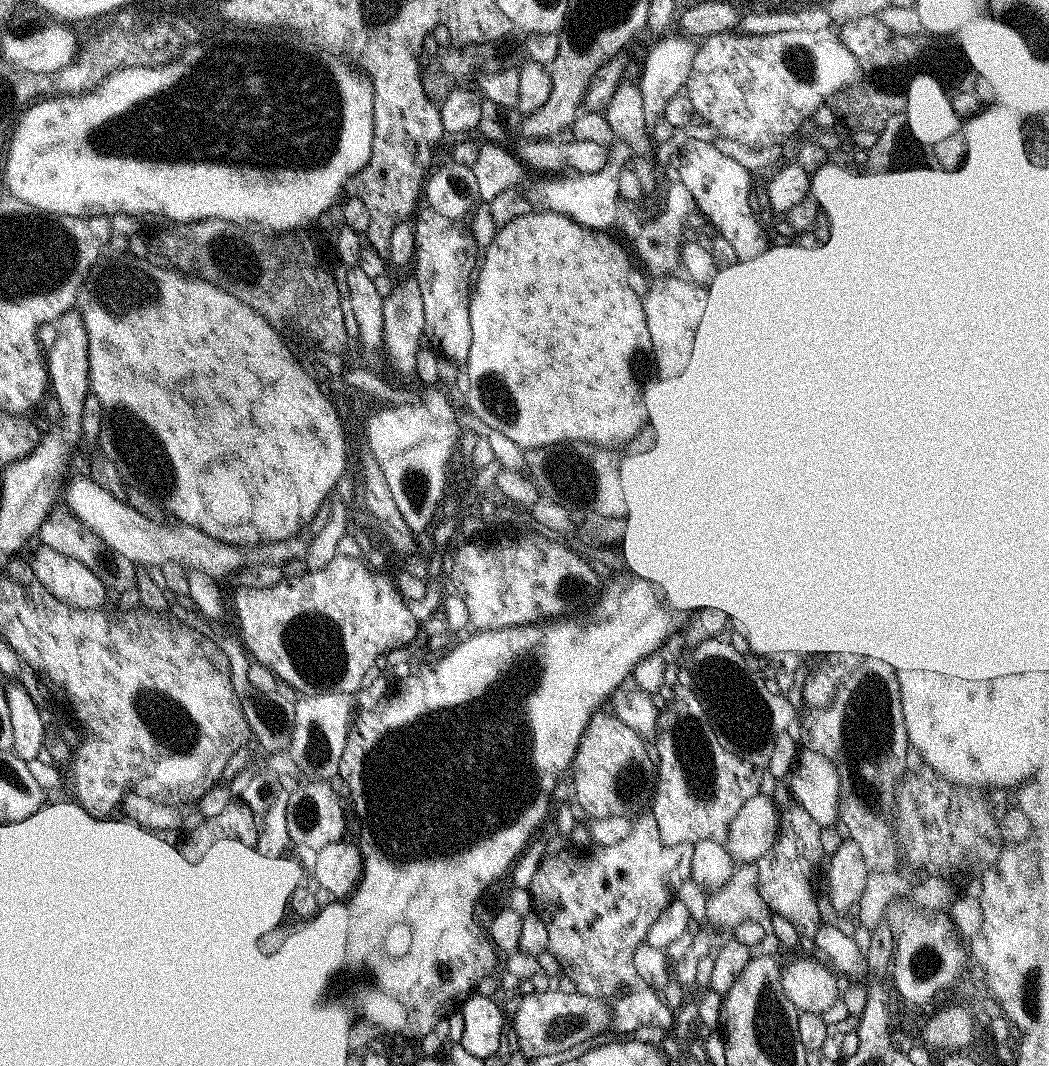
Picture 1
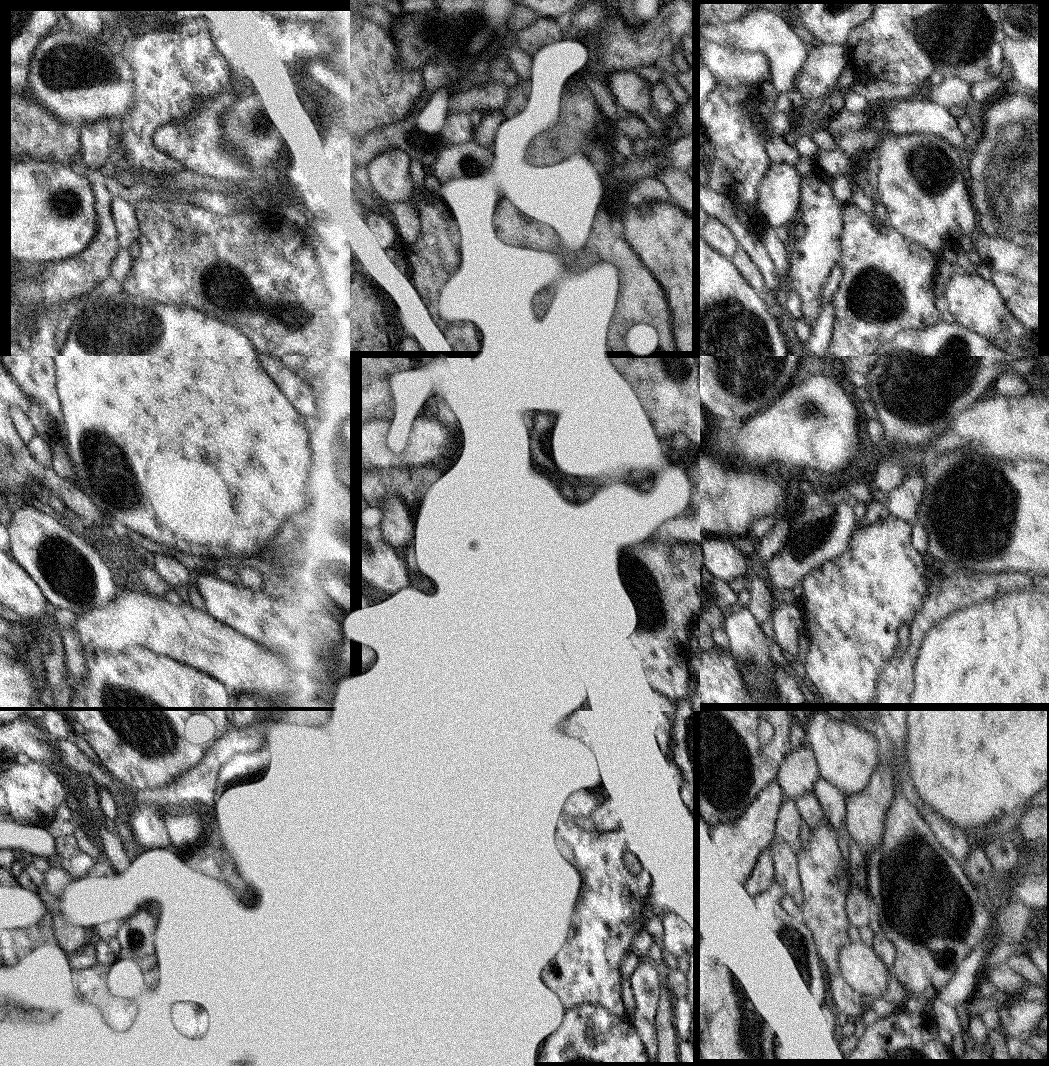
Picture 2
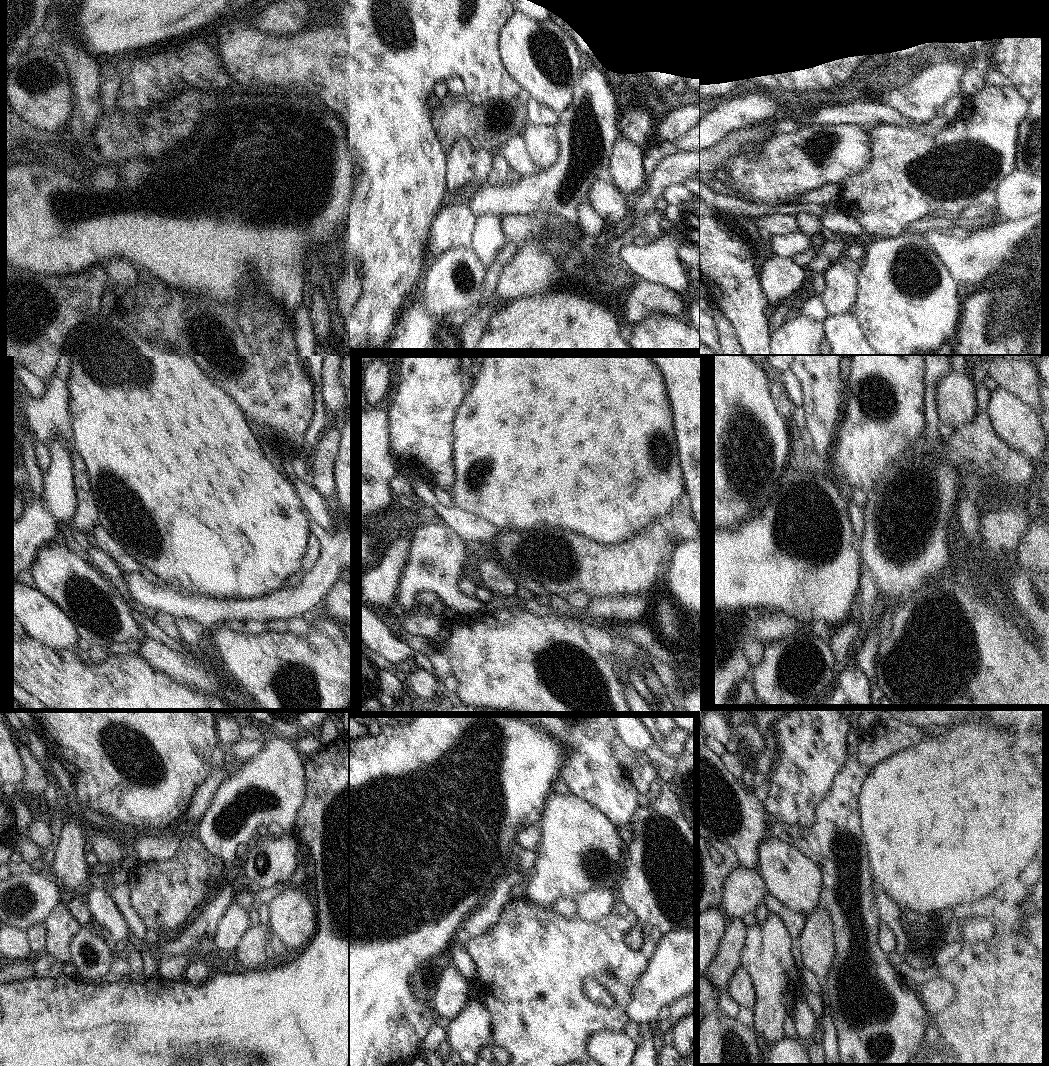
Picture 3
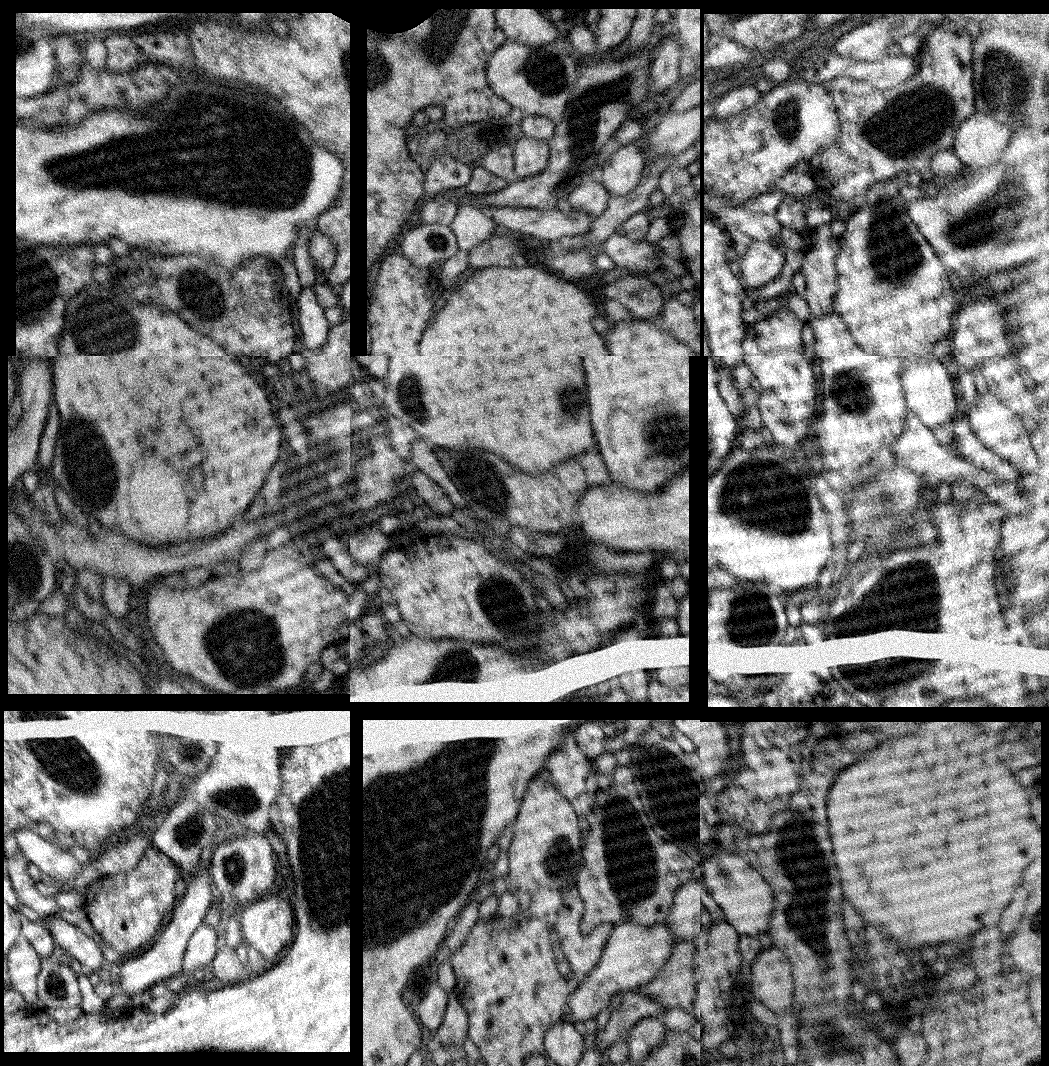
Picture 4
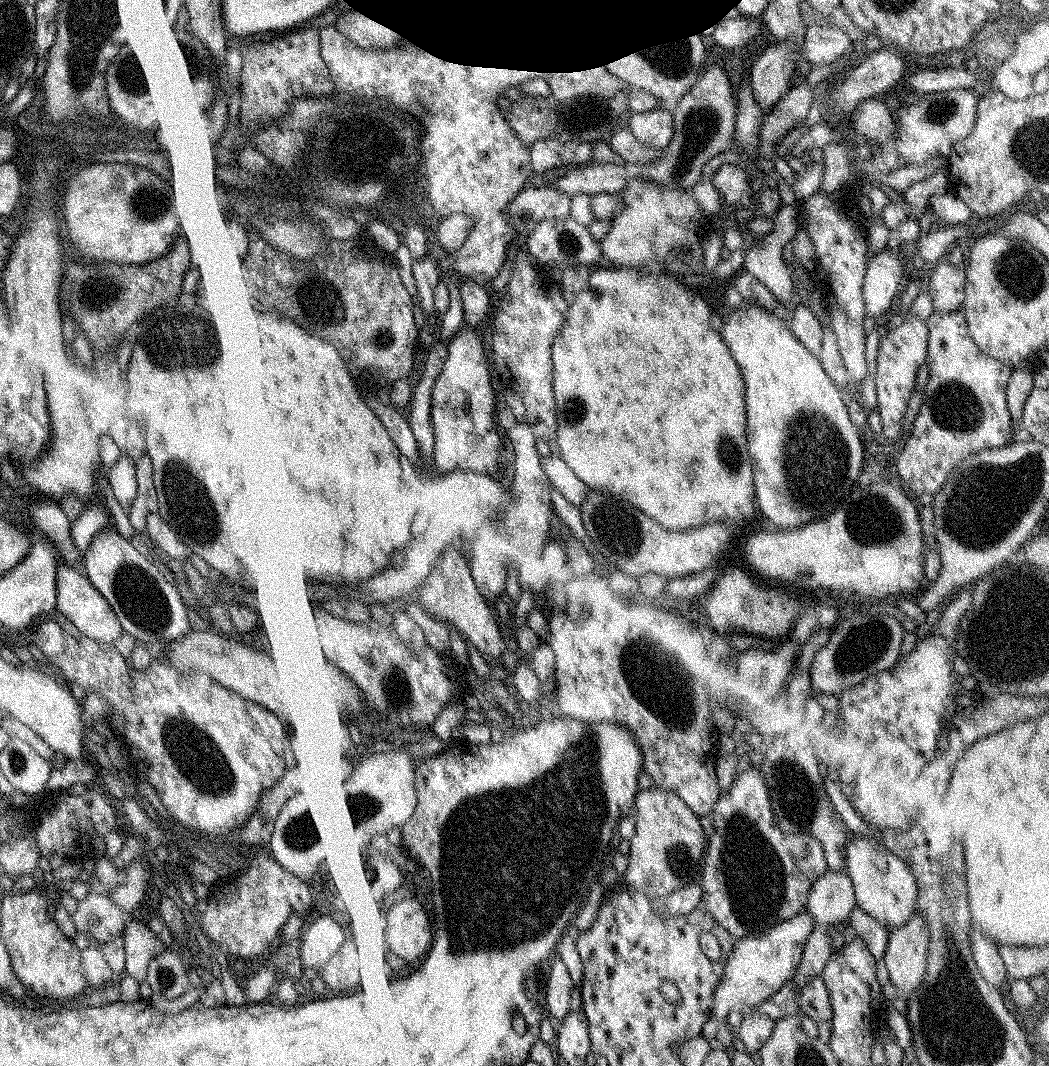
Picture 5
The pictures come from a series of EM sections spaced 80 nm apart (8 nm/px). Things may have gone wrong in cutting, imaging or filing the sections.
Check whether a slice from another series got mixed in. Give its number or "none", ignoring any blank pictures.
none

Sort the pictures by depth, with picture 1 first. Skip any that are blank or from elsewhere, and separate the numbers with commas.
1, 4, 3, 5, 2

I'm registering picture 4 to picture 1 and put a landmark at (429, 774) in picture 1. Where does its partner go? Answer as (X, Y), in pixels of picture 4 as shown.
(381, 843)

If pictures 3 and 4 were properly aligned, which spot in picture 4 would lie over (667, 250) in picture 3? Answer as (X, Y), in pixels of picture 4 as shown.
(651, 242)

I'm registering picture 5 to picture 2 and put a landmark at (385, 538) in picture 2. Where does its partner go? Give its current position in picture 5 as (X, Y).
(477, 600)

